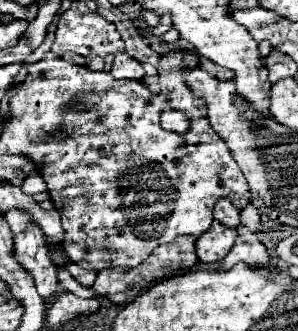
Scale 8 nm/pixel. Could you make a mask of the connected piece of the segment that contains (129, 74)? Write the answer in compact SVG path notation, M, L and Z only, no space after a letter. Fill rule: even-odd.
M118 53L112 65L112 77L114 79L142 79L144 77L144 69L142 63L132 59L126 53Z

